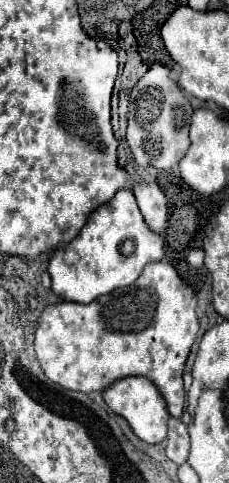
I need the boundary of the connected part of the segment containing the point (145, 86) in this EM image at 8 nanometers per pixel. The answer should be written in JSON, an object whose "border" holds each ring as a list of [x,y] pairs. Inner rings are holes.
{"border":[[[153,65],[145,77],[131,91],[131,111],[127,125],[127,143],[131,147],[137,165],[151,165],[159,171],[171,171],[189,149],[189,121],[193,109],[179,89],[179,85],[169,77],[169,69],[163,65]]]}

